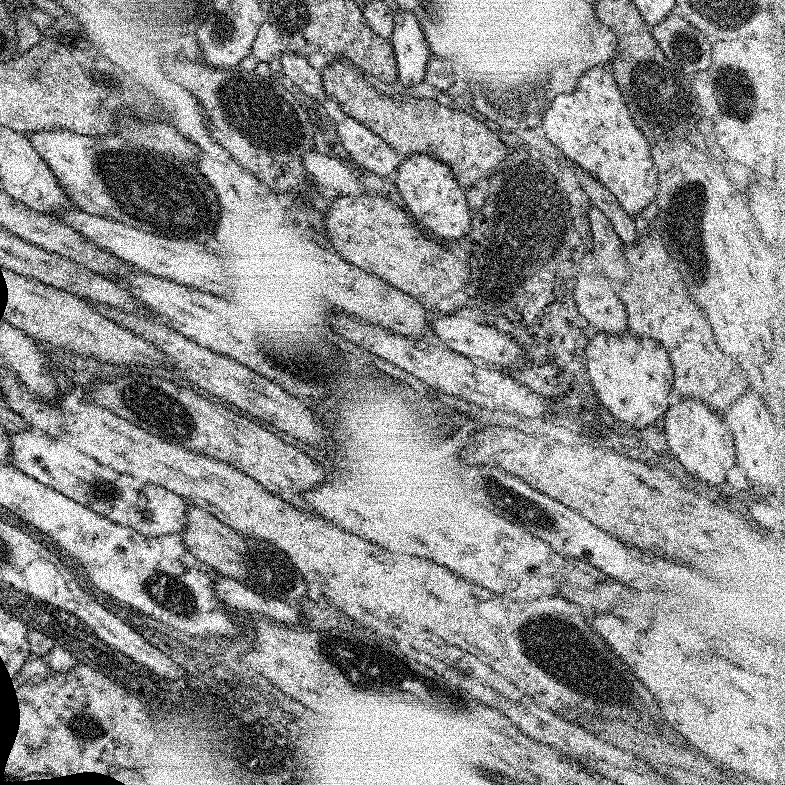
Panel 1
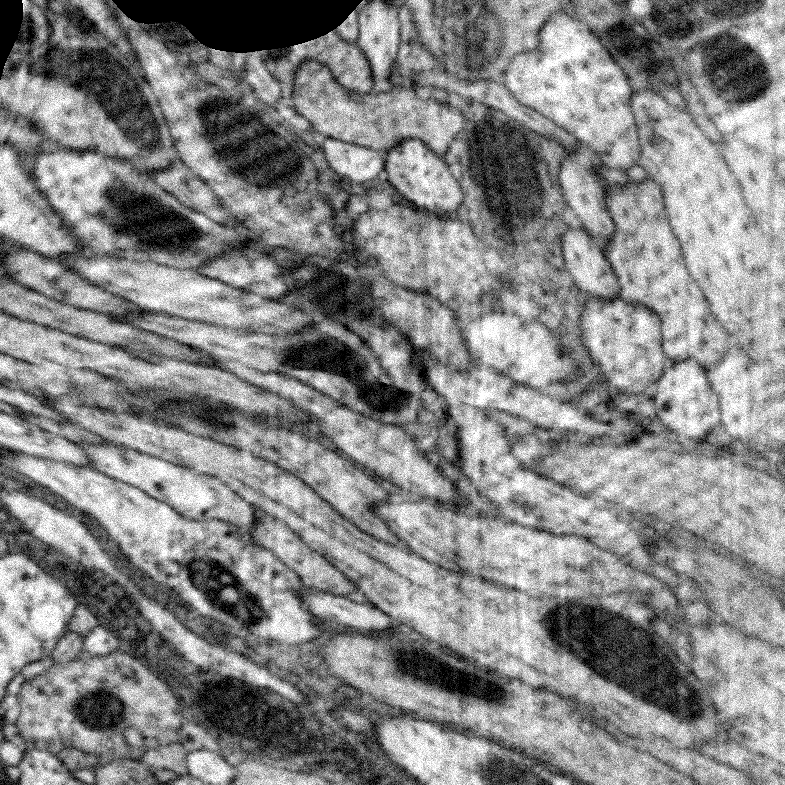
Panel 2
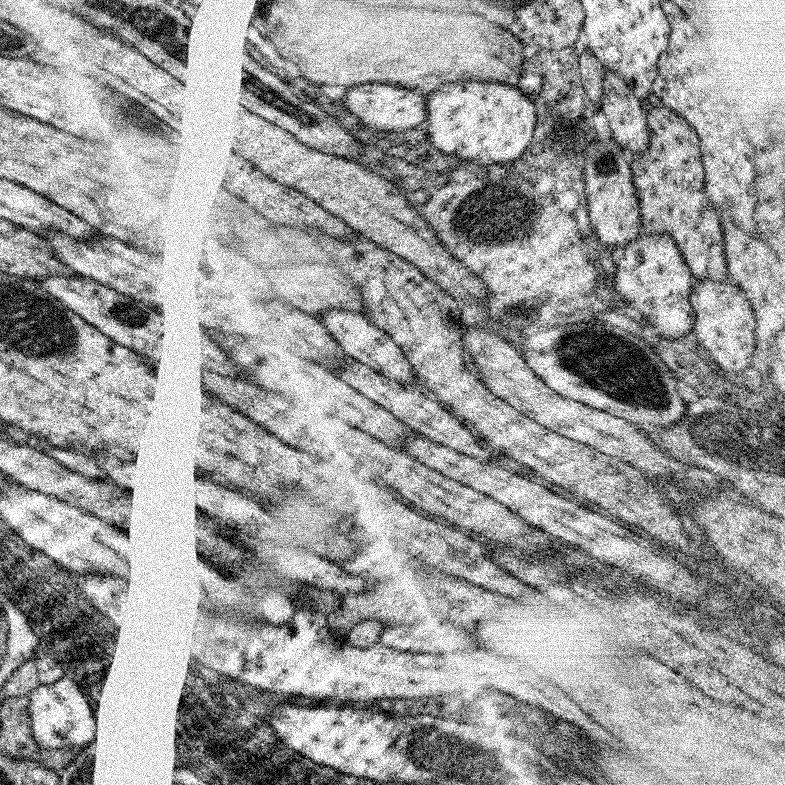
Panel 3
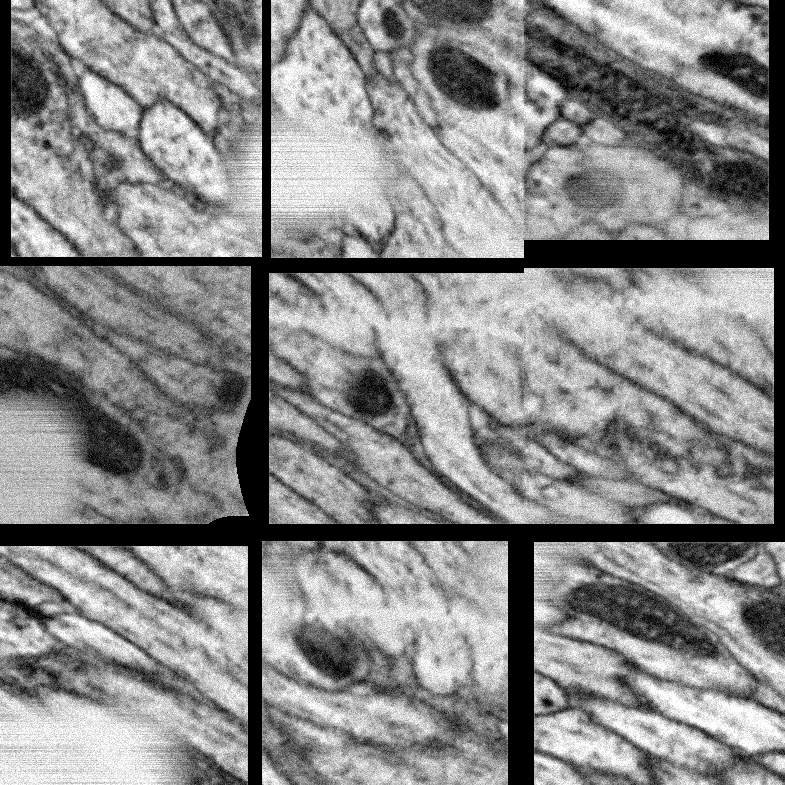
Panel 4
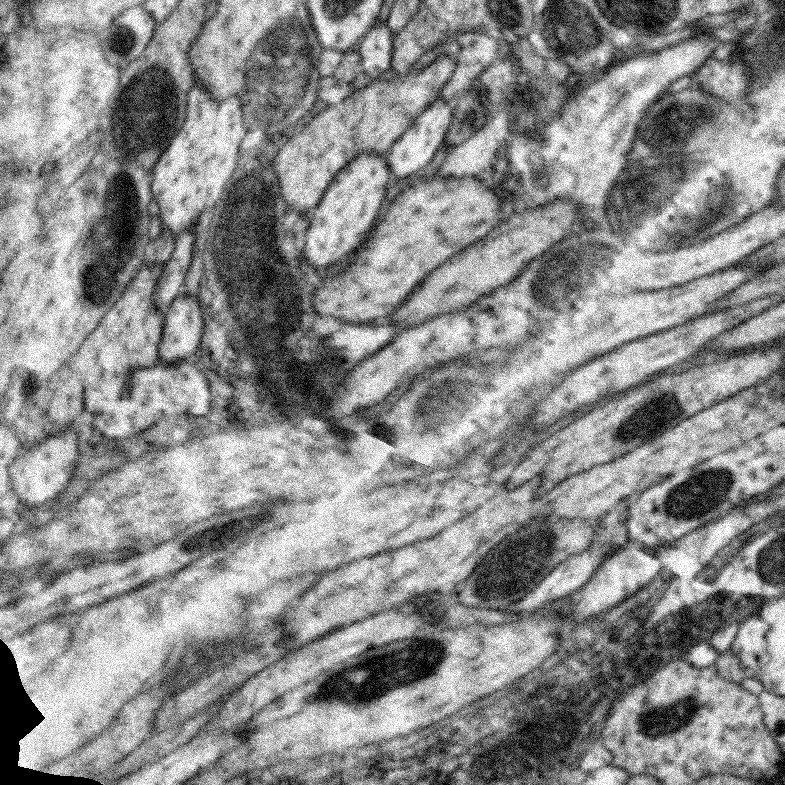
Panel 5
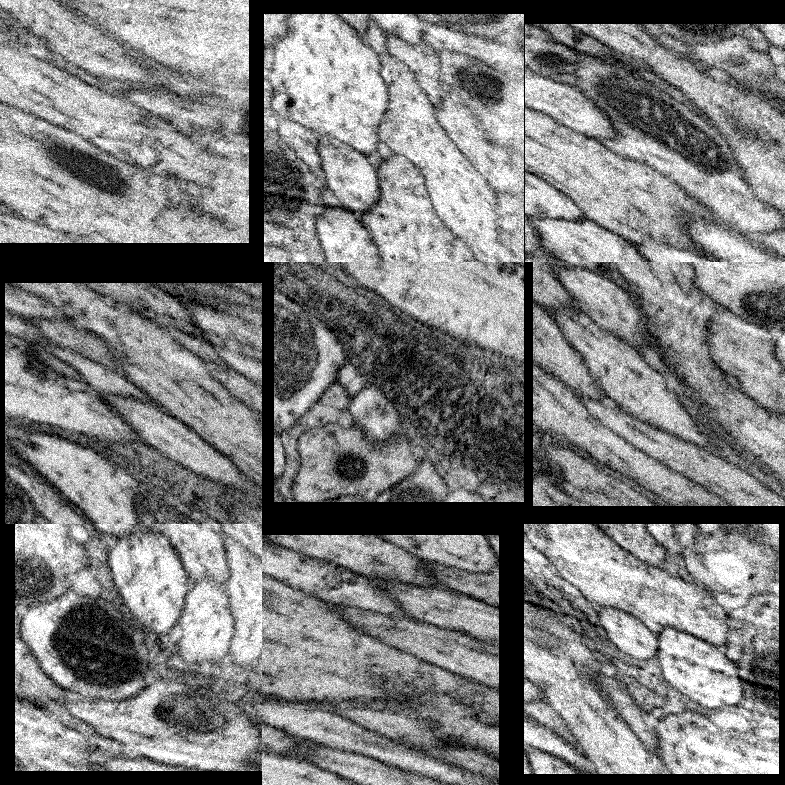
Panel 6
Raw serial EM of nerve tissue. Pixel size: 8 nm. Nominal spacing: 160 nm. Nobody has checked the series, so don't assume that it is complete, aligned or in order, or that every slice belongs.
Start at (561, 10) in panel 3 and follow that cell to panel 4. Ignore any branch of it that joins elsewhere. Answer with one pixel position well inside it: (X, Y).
(203, 29)

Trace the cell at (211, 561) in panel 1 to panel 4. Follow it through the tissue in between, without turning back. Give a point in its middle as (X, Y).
(7, 579)

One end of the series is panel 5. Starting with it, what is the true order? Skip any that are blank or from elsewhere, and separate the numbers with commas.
5, 1, 2, 4, 6, 3

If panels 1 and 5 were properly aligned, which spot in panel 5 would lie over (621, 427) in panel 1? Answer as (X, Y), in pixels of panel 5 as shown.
(133, 427)

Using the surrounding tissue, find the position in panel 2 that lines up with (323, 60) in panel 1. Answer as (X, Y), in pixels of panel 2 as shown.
(305, 96)

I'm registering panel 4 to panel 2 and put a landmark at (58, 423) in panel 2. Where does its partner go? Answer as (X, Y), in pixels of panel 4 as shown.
(555, 460)

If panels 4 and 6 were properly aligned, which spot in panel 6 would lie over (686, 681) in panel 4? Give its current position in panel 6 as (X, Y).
(676, 193)

